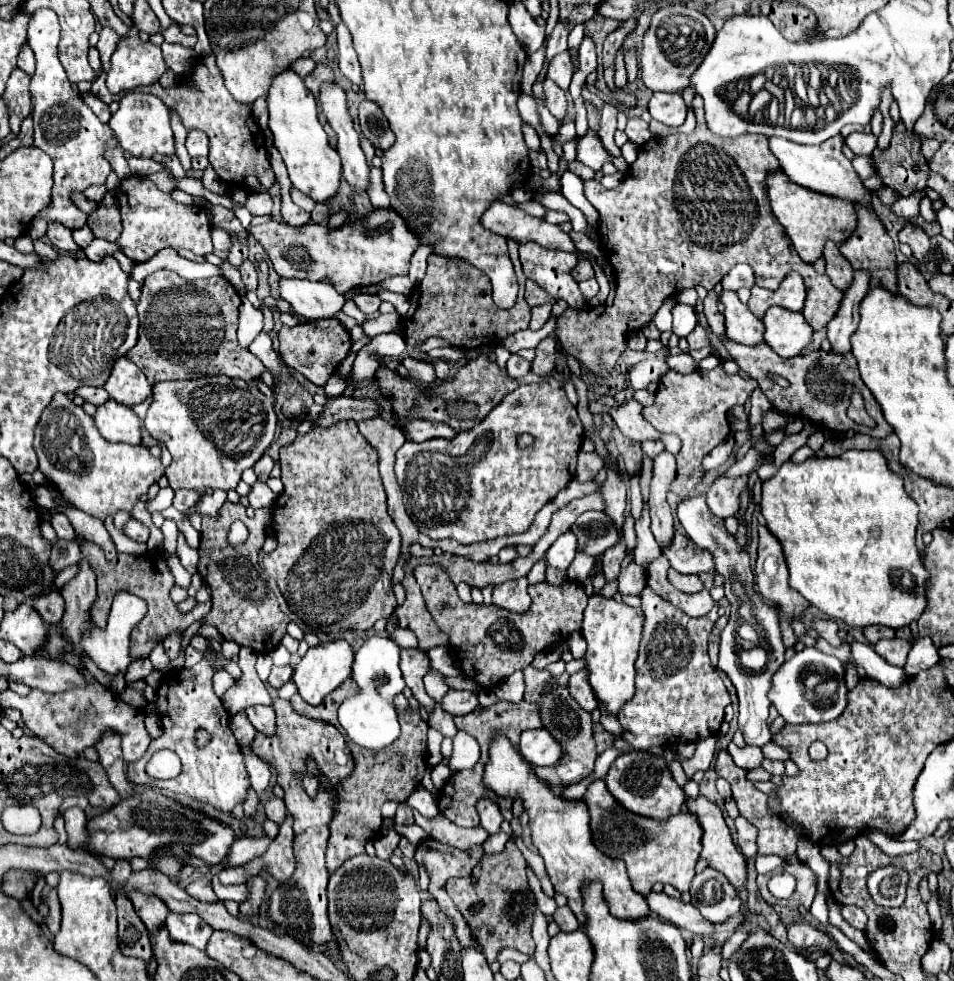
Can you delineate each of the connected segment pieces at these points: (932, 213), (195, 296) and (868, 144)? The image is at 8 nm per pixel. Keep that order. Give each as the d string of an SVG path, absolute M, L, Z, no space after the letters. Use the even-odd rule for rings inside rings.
M924 198L920 202L920 216L926 220L926 222L936 222L936 210L932 208L932 200L930 198Z
M160 270L146 276L140 292L140 338L126 356L146 374L150 384L216 374L256 380L266 370L266 366L250 350L240 348L236 340L240 296L226 278L212 276L188 282L172 270Z
M852 133L845 138L845 144L857 156L870 156L877 146L874 134Z

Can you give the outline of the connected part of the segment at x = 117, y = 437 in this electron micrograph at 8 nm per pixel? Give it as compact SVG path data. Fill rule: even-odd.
M108 400L106 404L98 406L94 420L100 434L108 442L126 442L132 446L142 442L140 420L130 406L122 406L114 400Z

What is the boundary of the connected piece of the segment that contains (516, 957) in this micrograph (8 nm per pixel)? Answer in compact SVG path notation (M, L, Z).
M504 948L499 952L497 961L500 964L502 964L502 963L506 962L506 960L514 960L515 962L517 962L519 964L523 964L524 962L527 961L527 959L529 959L529 957L527 957L527 955L522 954L521 952L519 952L516 949Z

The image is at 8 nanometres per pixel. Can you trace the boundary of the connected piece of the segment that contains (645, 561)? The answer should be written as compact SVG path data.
M644 506L642 518L636 522L636 536L638 536L638 540L636 540L636 548L634 548L634 562L648 568L650 562L654 562L662 554L658 542L652 536L652 530L650 530L648 506Z

